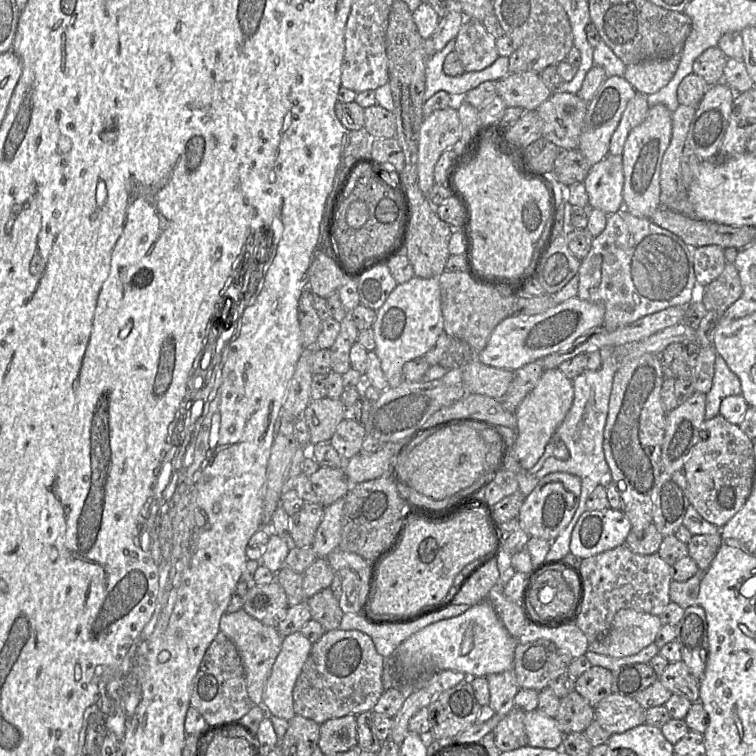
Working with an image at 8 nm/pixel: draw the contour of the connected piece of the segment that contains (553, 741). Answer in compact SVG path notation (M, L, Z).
M537 709L526 712L524 726L528 745L536 748L562 749L564 734L555 718L540 713Z

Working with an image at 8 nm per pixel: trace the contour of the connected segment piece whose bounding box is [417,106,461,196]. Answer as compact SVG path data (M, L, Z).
M455 106L439 109L423 119L418 142L418 185L425 194L435 184L434 168L441 154L461 141L461 122Z

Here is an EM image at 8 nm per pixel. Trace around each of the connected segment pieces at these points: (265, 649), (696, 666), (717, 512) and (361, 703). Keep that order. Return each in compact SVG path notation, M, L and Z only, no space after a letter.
M244 609L233 613L225 612L220 619L220 631L235 645L245 670L248 695L254 705L263 701L263 691L272 666L281 650L283 637L277 627L268 626L255 619Z
M699 605L685 609L676 628L682 661L697 679L703 678L709 656L708 622L705 610Z
M721 415L704 420L708 438L698 440L685 462L683 472L687 480L687 497L697 512L708 522L721 529L746 503L751 494L755 477L754 444L738 425L728 422Z
M334 629L327 631L313 643L310 653L296 680L293 689L293 705L297 715L311 719L318 724L333 718L346 715L359 715L362 712L373 711L374 706L384 692L382 673L385 658L380 655L372 639L359 630Z

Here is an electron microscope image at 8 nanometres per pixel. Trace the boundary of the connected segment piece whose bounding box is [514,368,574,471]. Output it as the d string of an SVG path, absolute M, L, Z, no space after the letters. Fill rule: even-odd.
M545 370L534 389L522 400L515 415L517 418L514 453L523 470L531 469L541 458L547 443L569 412L574 398L572 380L560 370Z

